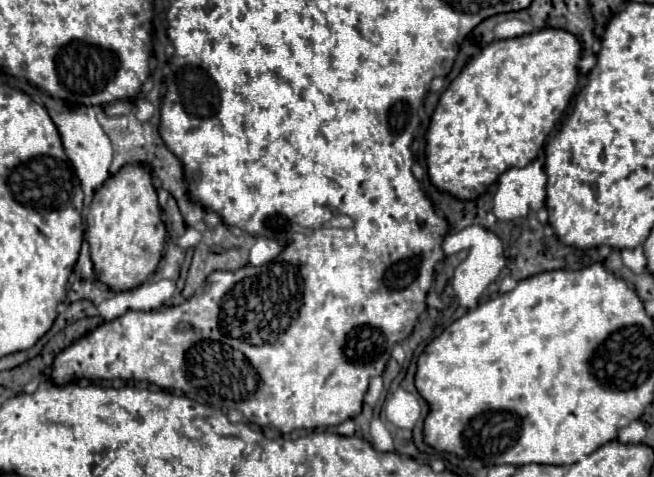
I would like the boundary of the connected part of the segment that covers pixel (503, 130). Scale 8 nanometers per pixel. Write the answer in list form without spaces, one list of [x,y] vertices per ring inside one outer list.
[[[541,29],[523,37],[493,41],[487,45],[451,81],[431,115],[431,125],[425,135],[425,161],[431,183],[443,193],[449,193],[461,201],[469,201],[485,193],[487,187],[493,185],[509,167],[529,165],[569,107],[569,99],[577,87],[579,59],[579,41],[575,35],[563,29]]]

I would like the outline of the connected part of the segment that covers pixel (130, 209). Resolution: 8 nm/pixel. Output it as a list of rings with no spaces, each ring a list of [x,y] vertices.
[[[125,165],[117,175],[113,175],[93,197],[87,213],[87,231],[85,239],[91,249],[91,261],[95,265],[95,275],[111,291],[129,291],[147,281],[155,273],[163,247],[165,247],[165,225],[161,221],[161,209],[157,203],[157,193],[153,187],[151,173],[143,165]]]

